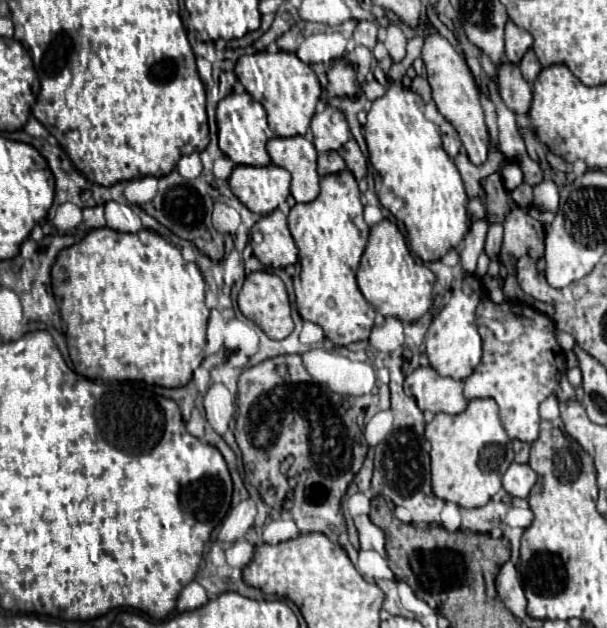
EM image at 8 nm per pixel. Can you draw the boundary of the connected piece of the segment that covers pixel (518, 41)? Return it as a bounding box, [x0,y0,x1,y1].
[505,21,533,65]

